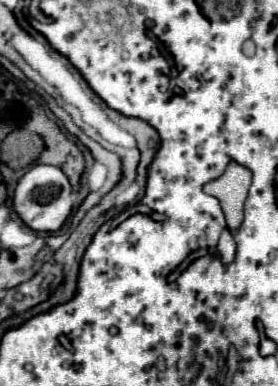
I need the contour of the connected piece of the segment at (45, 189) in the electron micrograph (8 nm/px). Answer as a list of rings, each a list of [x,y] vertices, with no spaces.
[[[37,164],[37,166],[29,168],[17,182],[17,188],[13,194],[13,210],[35,232],[59,230],[73,210],[71,184],[69,184],[67,176],[59,168],[47,166],[47,164]]]

